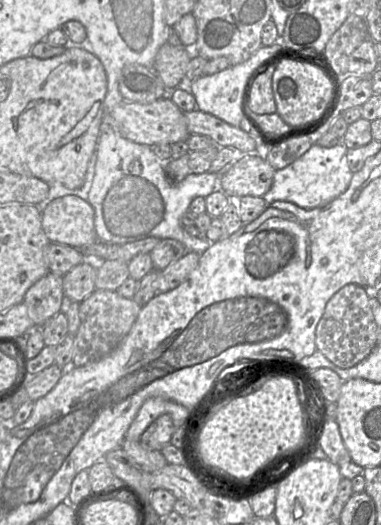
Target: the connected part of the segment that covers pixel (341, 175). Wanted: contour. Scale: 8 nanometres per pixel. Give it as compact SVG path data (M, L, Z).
M343 143L333 147L314 144L296 161L277 170L270 190L263 195L267 204L287 201L304 209L323 207L344 193L350 185L353 173L347 162L347 148Z

